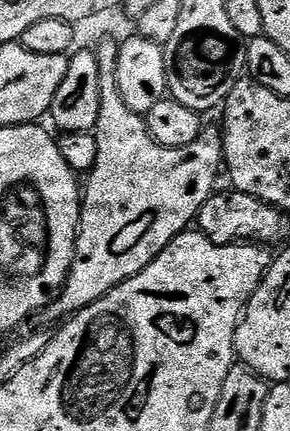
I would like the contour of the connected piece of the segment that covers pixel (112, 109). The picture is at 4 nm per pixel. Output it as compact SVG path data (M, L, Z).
M103 40L97 47L99 65L101 66L101 114L94 126L97 138L97 162L91 168L81 192L79 210L79 233L75 243L75 257L67 275L63 291L53 303L45 309L45 316L51 320L62 321L76 312L97 302L109 290L113 290L121 282L133 278L149 262L153 262L173 242L173 238L188 231L196 223L201 206L209 197L215 195L215 183L219 177L223 162L223 142L211 130L204 131L189 146L170 148L161 146L149 134L146 119L140 113L129 110L125 106L125 98L121 98L121 86L117 86L117 58L120 41Z

